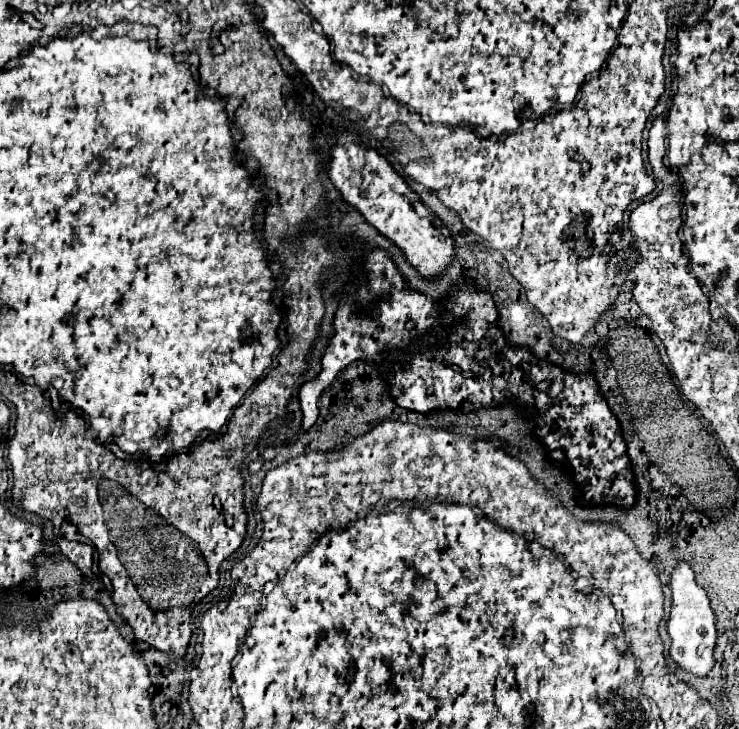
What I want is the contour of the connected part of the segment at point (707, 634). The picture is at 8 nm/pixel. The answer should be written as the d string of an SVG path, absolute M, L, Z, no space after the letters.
M682 559L676 561L672 575L670 575L670 589L672 589L672 609L670 619L666 623L666 631L672 639L670 645L670 657L686 671L704 677L714 667L712 649L716 643L716 627L714 627L714 613L710 609L710 601L706 597L706 591L694 581L694 571L690 565Z

